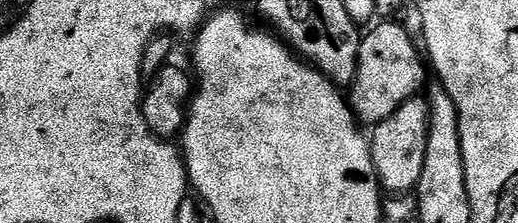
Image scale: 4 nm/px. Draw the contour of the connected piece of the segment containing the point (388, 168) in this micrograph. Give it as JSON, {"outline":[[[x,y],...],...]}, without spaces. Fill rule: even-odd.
{"outline":[[[416,98],[397,106],[385,122],[374,125],[370,133],[371,161],[375,167],[375,173],[379,175],[379,183],[387,194],[400,192],[414,193],[419,187],[421,170],[425,166],[425,150],[429,138],[429,121],[431,120],[431,108],[426,99]]]}

